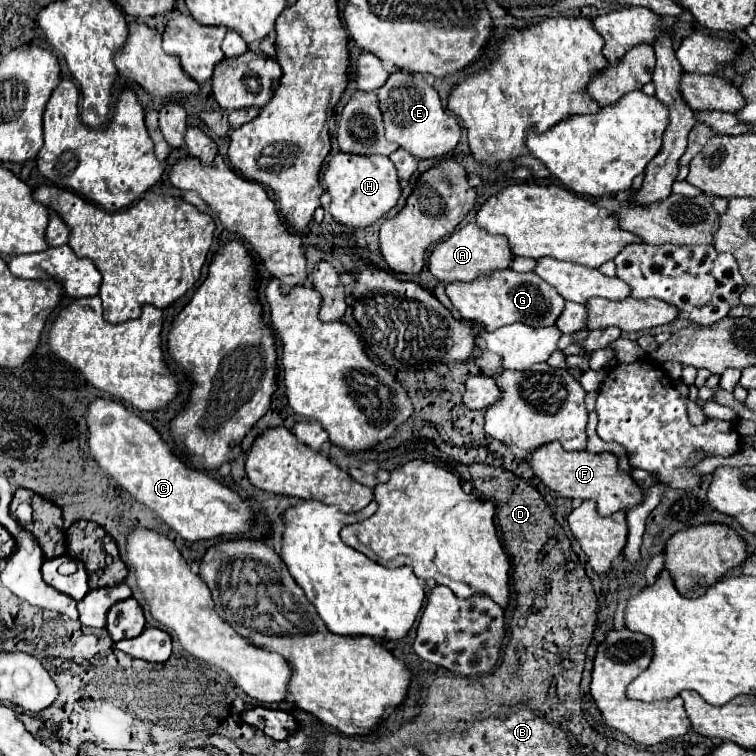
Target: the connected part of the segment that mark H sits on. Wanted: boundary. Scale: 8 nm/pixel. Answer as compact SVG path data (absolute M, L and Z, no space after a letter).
M338 152L330 158L322 172L324 190L330 194L328 212L336 222L350 228L364 228L382 218L390 208L396 206L400 198L400 184L394 170L394 164L388 156L362 156Z

